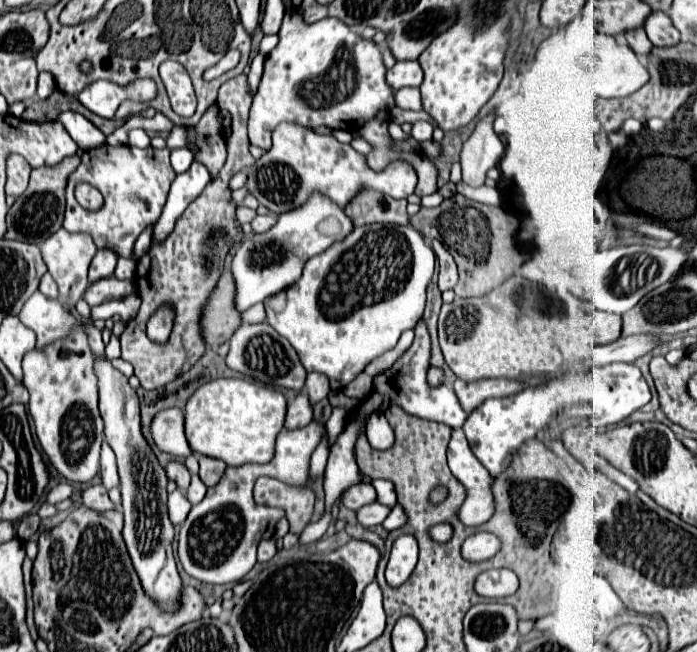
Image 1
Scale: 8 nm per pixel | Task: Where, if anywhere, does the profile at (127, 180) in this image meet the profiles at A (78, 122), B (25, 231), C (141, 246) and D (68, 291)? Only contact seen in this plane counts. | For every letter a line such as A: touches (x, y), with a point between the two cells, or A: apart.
A: touches (95, 147)
B: touches (65, 191)
C: touches (137, 239)
D: touches (82, 232)

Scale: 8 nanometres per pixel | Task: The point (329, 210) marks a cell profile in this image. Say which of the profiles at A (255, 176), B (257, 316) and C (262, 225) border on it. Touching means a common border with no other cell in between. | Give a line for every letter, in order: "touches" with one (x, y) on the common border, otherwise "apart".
A: touches (308, 201)
B: touches (251, 306)
C: touches (269, 227)

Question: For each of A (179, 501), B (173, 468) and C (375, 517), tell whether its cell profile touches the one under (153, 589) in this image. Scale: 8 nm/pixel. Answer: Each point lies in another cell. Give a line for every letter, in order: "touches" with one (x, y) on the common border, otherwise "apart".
A: touches (168, 512)
B: touches (166, 473)
C: apart

